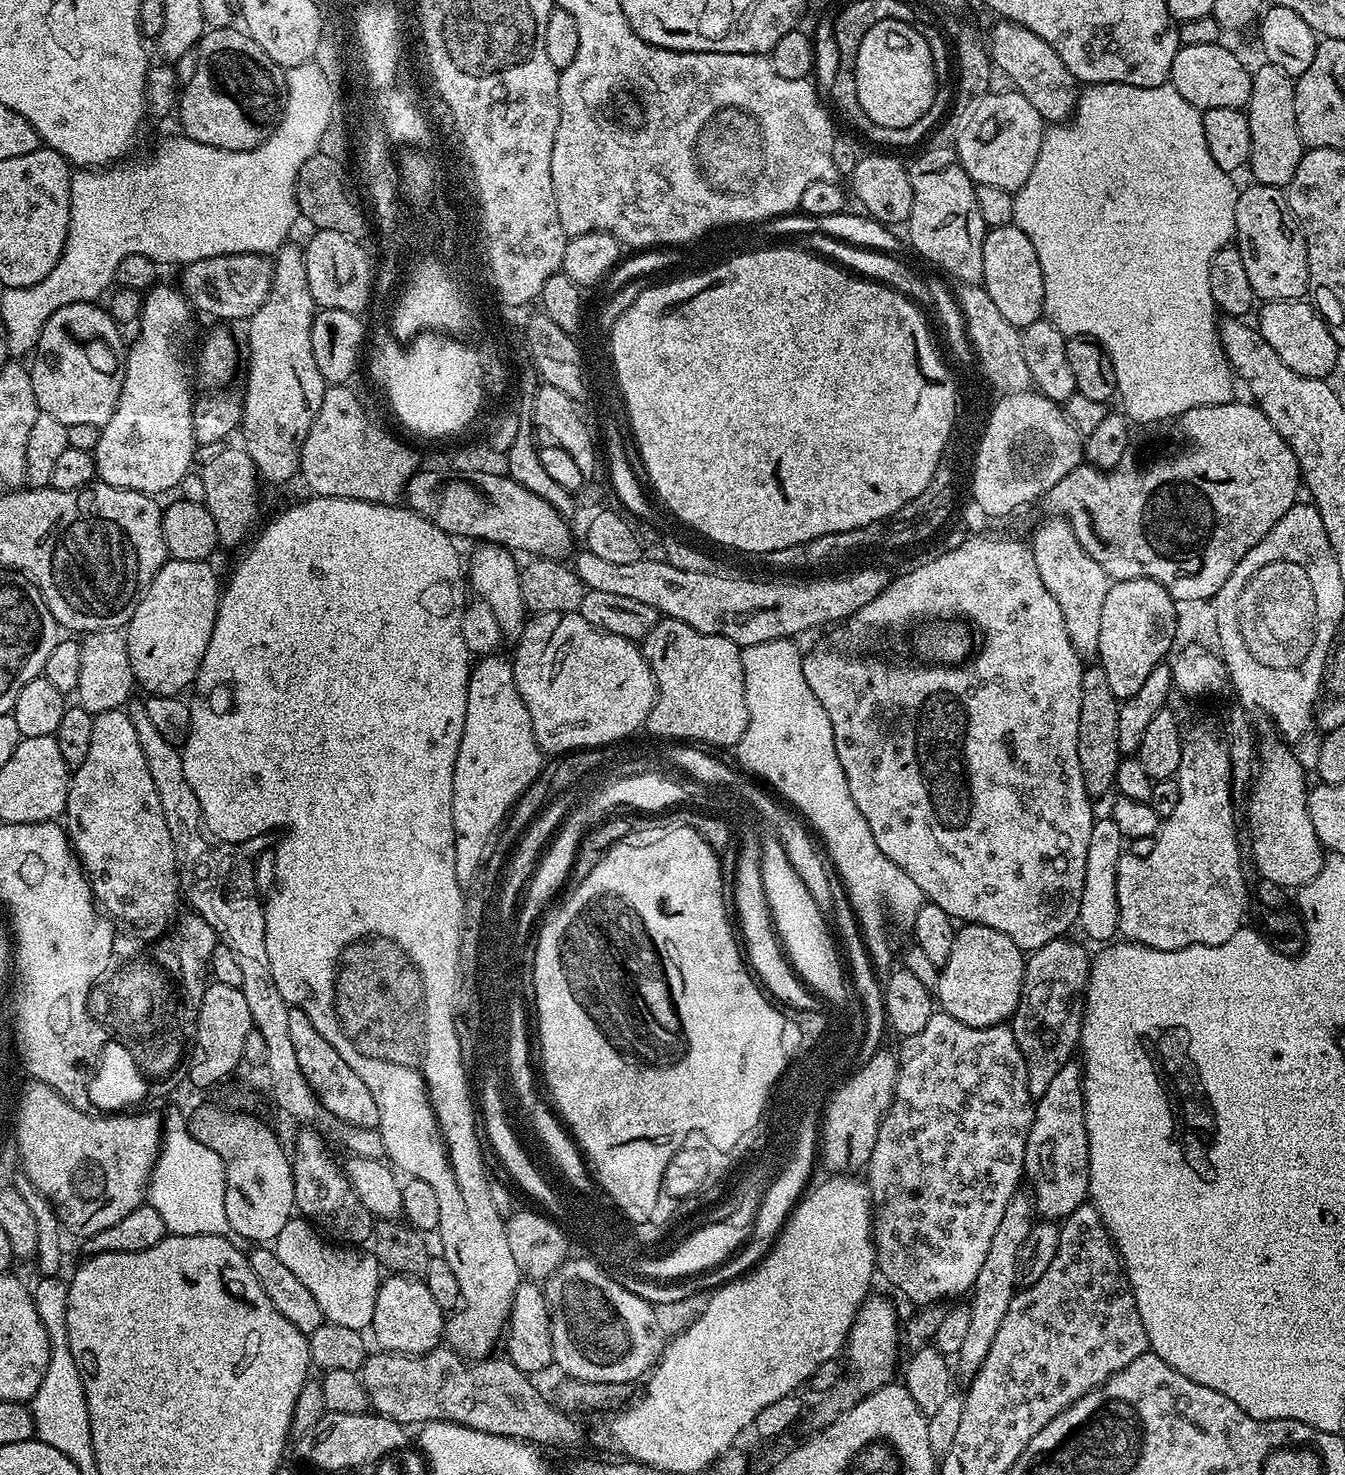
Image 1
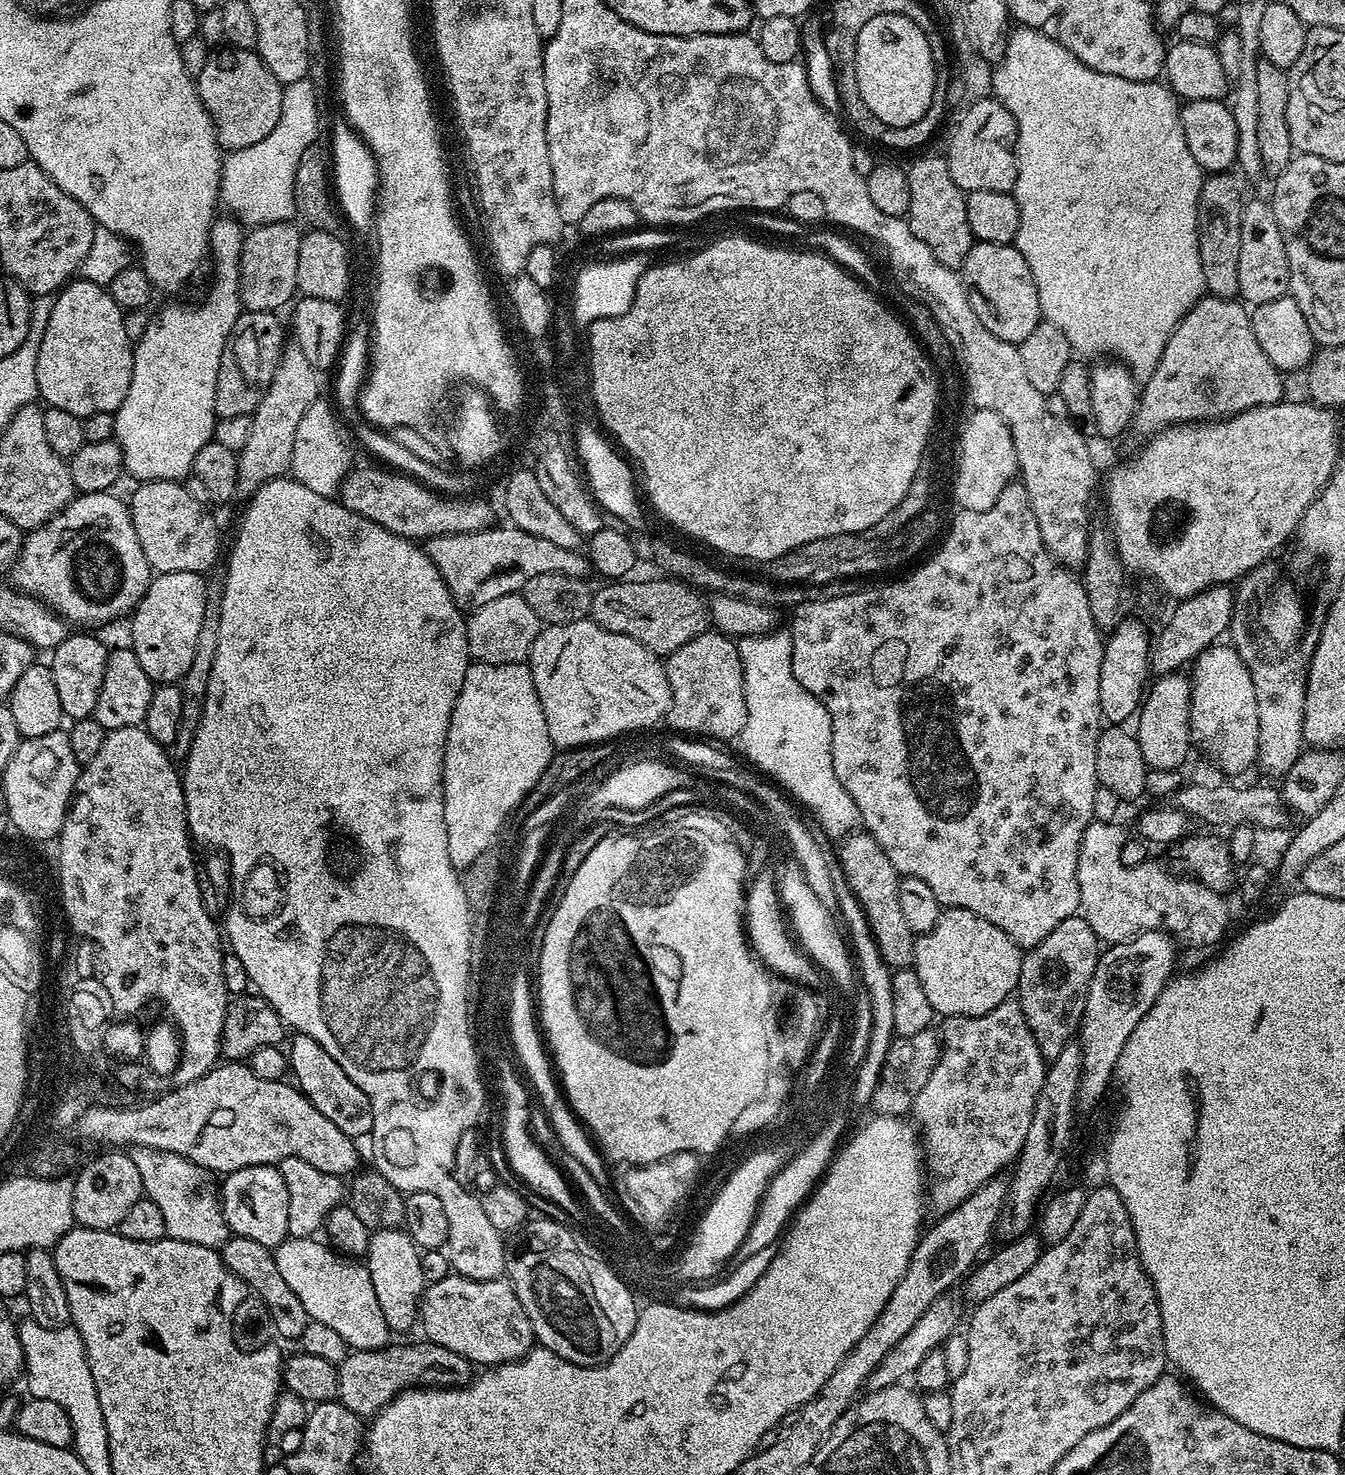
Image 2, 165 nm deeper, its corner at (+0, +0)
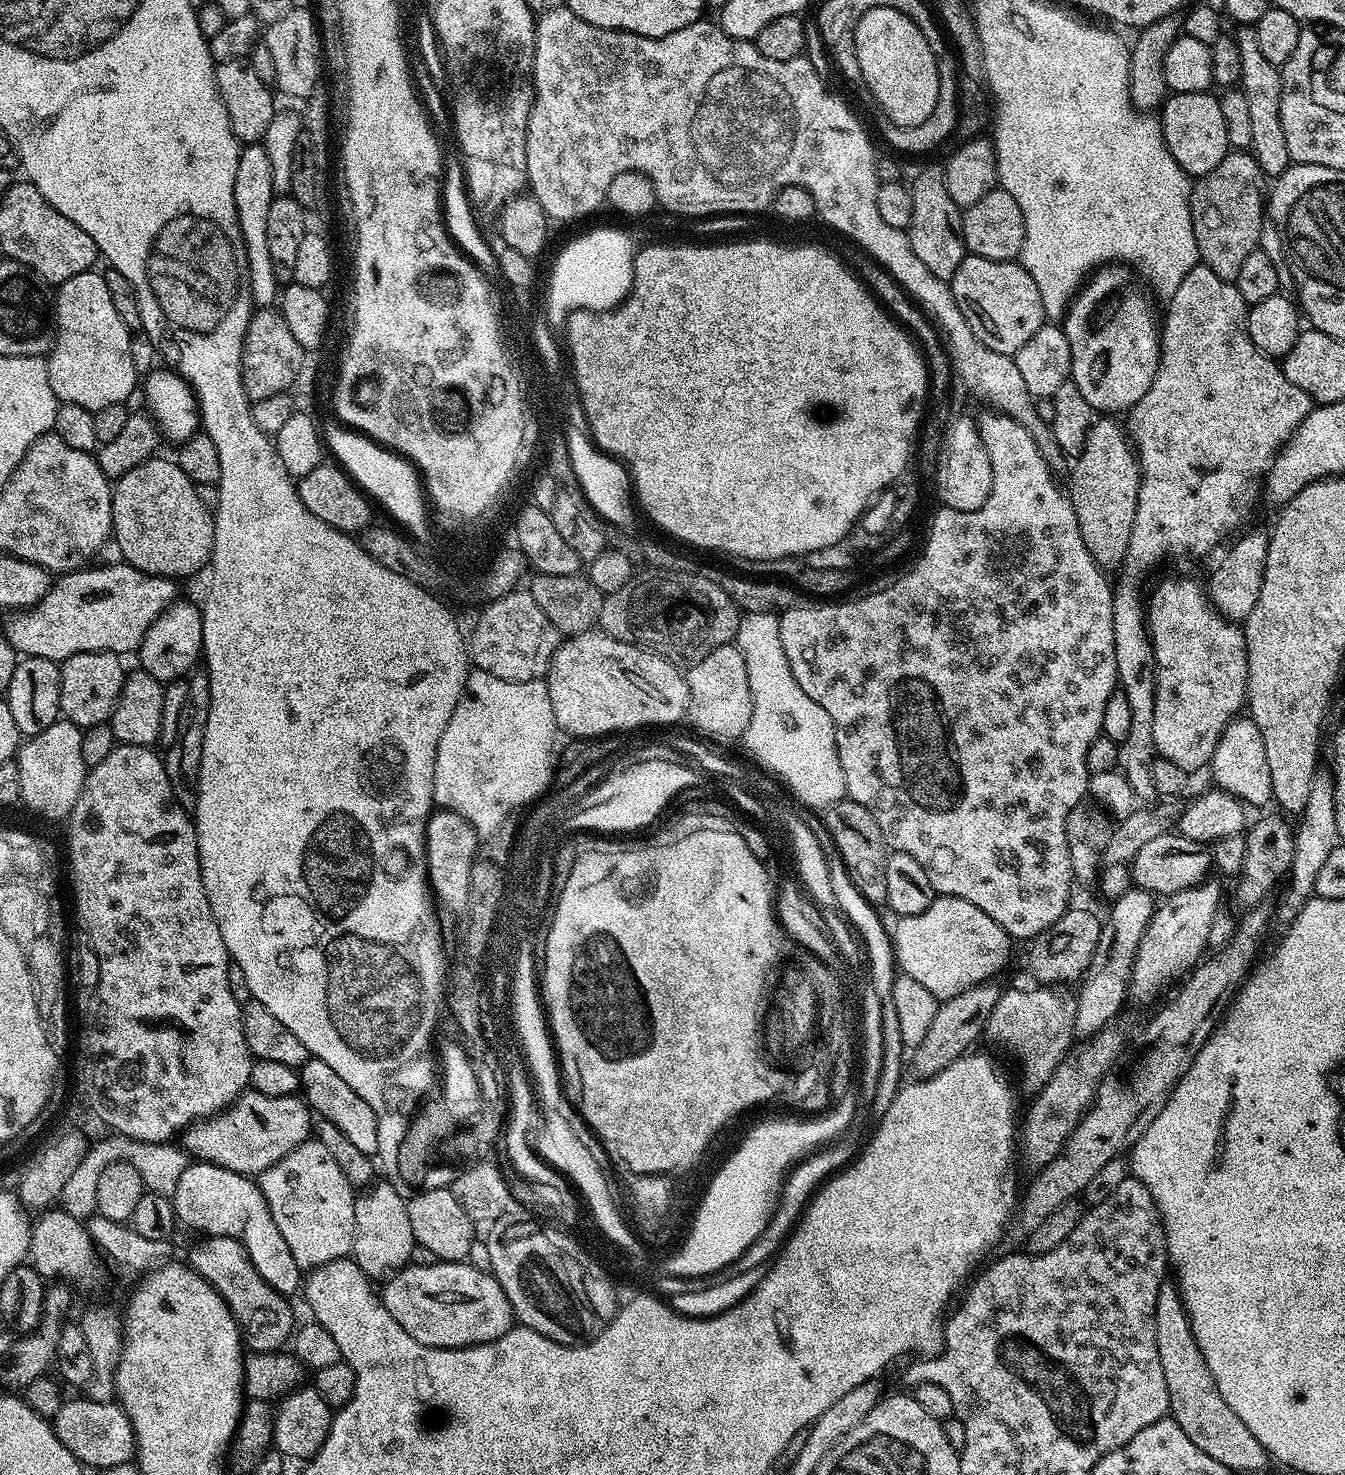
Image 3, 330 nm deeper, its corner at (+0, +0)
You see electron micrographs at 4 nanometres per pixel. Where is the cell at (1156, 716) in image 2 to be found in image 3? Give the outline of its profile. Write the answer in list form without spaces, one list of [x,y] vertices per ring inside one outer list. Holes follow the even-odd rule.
[[[1172,576],[1164,580],[1152,592],[1152,597],[1146,600],[1146,623],[1148,636],[1152,639],[1152,651],[1156,653],[1156,693],[1154,694],[1154,746],[1159,756],[1170,758],[1177,766],[1182,766],[1190,774],[1196,774],[1199,768],[1207,769],[1211,762],[1215,747],[1229,723],[1241,715],[1248,694],[1248,651],[1244,641],[1244,630],[1239,623],[1227,620],[1220,615],[1220,609],[1213,606],[1208,599],[1205,585],[1188,576]]]

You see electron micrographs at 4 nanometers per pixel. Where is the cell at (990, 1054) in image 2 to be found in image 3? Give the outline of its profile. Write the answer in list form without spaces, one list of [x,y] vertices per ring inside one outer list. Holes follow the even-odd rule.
[[[1032,986],[1027,992],[1024,988],[1012,988],[1001,991],[997,1004],[990,1013],[987,1022],[984,1024],[983,1035],[989,1036],[996,1044],[1001,1044],[1014,1059],[1020,1063],[1020,1084],[1019,1087],[1025,1088],[1029,1094],[1041,1092],[1046,1086],[1046,1082],[1050,1082],[1050,1078],[1054,1074],[1054,1070],[1064,1057],[1068,1055],[1073,1047],[1076,1035],[1076,998],[1075,995],[1063,996],[1063,991],[1057,990],[1052,986]]]

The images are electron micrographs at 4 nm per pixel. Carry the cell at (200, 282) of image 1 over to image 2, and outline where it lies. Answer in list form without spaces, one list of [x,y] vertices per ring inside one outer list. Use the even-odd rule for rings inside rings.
[[[270,222],[269,224],[257,224],[244,237],[244,252],[240,255],[240,298],[243,307],[249,312],[276,312],[280,310],[283,304],[291,305],[294,297],[297,295],[298,289],[298,246],[300,245],[301,229],[295,228],[295,223],[292,222]]]

